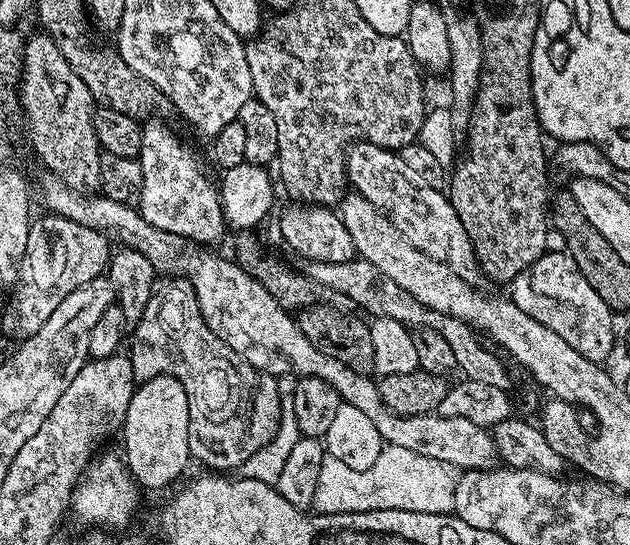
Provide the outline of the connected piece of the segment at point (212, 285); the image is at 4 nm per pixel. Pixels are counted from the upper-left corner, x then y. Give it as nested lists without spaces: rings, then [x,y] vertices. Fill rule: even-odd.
[[[102,193],[68,195],[68,203],[72,203],[72,211],[68,211],[66,220],[101,231],[115,242],[117,239],[117,244],[142,253],[158,273],[172,271],[168,273],[188,278],[207,327],[260,372],[274,376],[321,377],[322,381],[334,385],[343,402],[366,413],[387,446],[411,449],[413,453],[422,453],[424,459],[434,457],[434,461],[448,463],[461,472],[486,471],[497,466],[498,454],[491,430],[466,421],[466,417],[446,417],[439,413],[399,415],[389,410],[381,399],[379,384],[372,381],[369,374],[350,369],[345,362],[317,349],[291,312],[278,305],[273,294],[235,260],[224,259],[206,249],[182,251],[180,248],[186,243],[181,235],[150,225],[136,207],[122,205]]]

